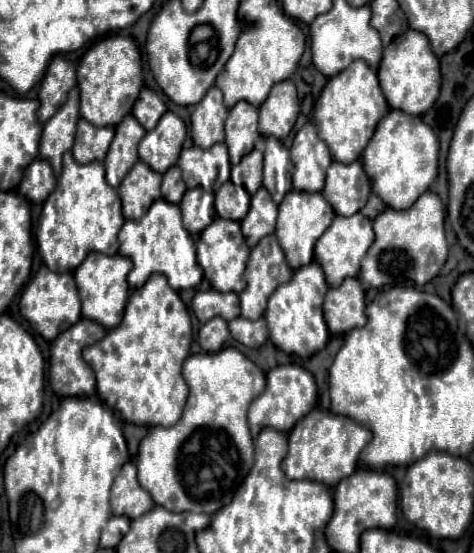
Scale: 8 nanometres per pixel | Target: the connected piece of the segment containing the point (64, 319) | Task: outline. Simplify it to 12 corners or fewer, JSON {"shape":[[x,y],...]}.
{"shape":[[48,267],[24,287],[22,317],[46,341],[80,319],[70,273]]}

